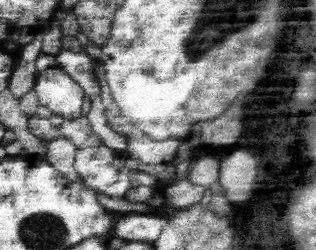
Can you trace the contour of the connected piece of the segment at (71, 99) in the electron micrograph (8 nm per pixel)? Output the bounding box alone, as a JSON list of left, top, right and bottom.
[34,67,85,120]

